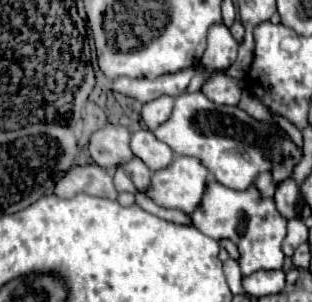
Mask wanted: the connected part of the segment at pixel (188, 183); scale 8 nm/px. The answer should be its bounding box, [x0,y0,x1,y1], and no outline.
[148,156,208,214]

